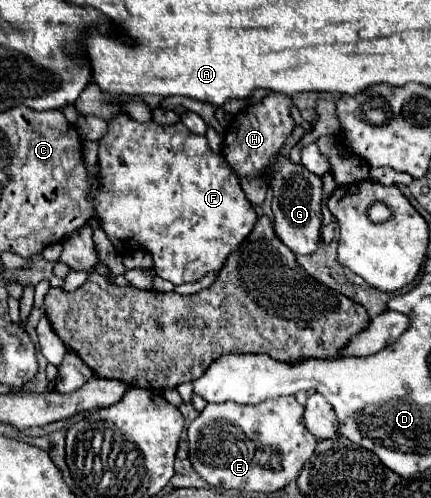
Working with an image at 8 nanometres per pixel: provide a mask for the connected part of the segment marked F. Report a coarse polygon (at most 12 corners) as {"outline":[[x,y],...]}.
{"outline":[[108,121],[90,199],[174,285],[258,221],[184,123]]}

